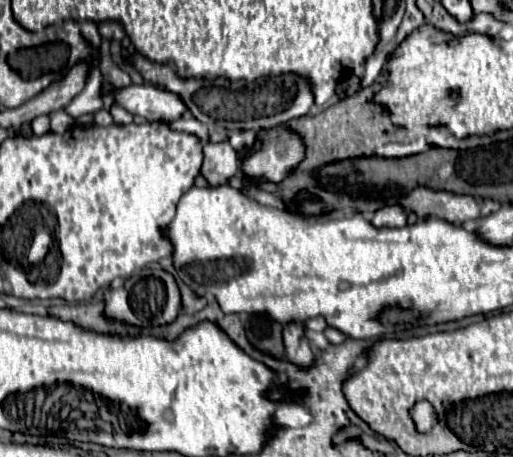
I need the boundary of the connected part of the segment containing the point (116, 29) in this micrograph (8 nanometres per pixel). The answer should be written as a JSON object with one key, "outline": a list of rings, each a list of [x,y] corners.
{"outline":[[[102,22],[102,24],[98,24],[98,32],[100,32],[102,38],[106,38],[106,40],[110,40],[110,42],[124,38],[124,30],[122,30],[122,26],[116,24],[116,22]]]}

